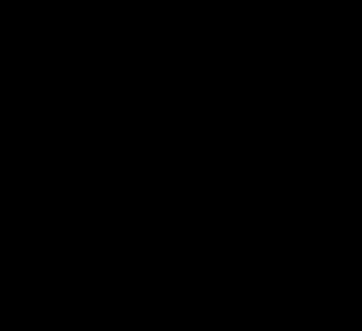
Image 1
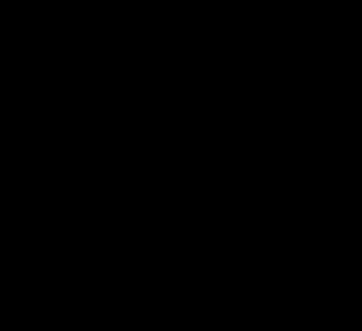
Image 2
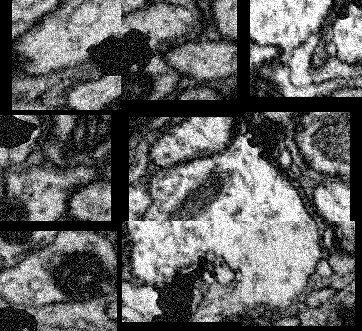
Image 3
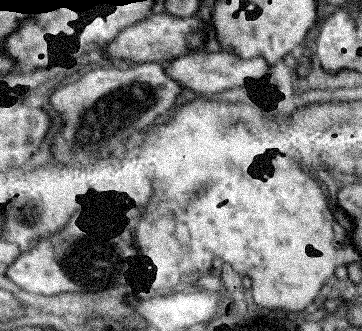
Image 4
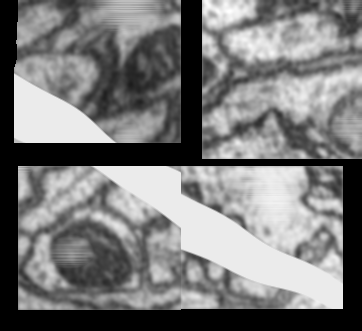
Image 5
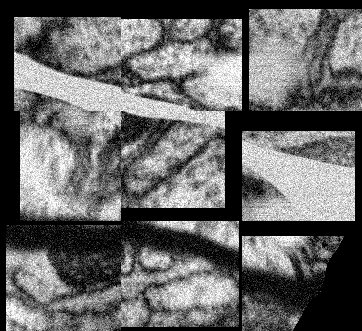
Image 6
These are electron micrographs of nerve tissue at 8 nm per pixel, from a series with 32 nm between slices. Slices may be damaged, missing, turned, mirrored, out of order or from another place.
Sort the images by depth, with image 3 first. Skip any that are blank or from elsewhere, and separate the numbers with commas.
3, 4, 6, 5

